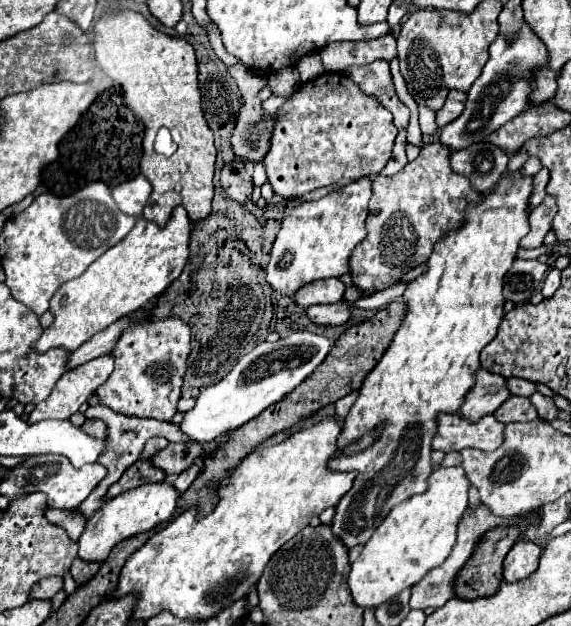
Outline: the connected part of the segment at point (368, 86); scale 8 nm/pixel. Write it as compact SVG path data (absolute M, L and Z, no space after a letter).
M375 59L373 63L367 63L367 65L351 65L351 69L347 69L347 75L351 77L353 83L359 85L359 89L365 95L375 97L385 109L389 109L393 113L397 129L407 127L409 109L399 101L399 97L395 93L387 61Z

